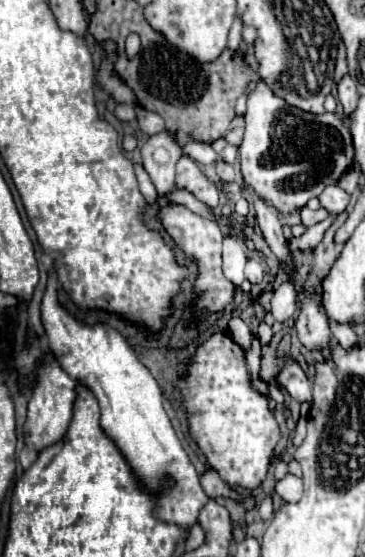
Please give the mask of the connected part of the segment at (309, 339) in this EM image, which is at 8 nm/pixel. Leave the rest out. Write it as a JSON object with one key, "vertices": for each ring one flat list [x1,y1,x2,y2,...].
{"vertices":[[303,291,295,329,299,333,299,341,309,349,323,349,329,343,331,331,327,325,327,317,307,291]]}

